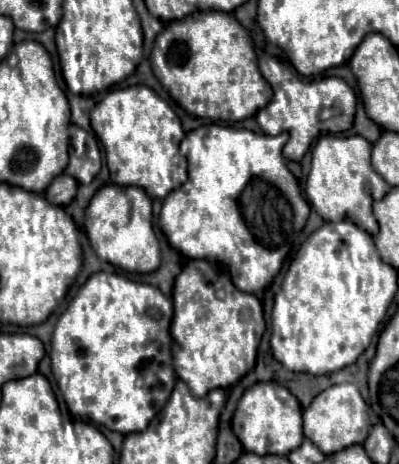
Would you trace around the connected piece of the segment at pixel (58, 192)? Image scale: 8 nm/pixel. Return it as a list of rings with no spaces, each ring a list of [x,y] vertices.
[[[61,174],[51,182],[51,186],[45,192],[45,198],[57,206],[67,206],[77,194],[77,186],[79,184],[75,178],[71,178],[69,174]]]

